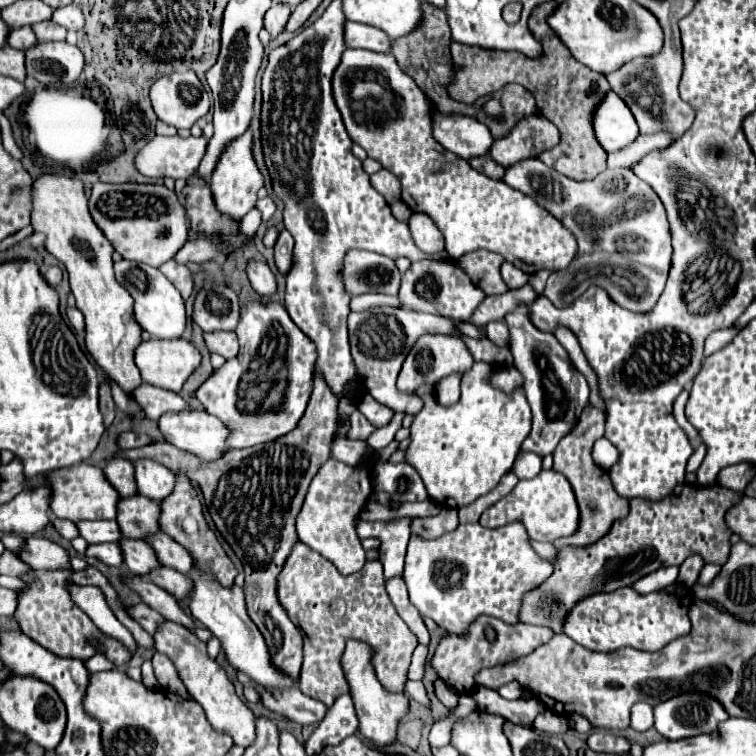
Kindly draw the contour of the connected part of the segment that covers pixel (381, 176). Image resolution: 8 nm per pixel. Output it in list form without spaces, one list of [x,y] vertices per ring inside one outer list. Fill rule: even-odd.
[[[380,170],[376,174],[370,176],[372,186],[392,204],[396,200],[400,200],[400,182],[396,182],[396,178],[392,176],[392,172],[388,170]]]

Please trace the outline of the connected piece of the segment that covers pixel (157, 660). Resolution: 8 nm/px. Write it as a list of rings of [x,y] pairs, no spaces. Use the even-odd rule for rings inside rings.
[[[156,652],[154,658],[152,658],[152,666],[154,666],[156,680],[158,680],[158,684],[160,684],[162,688],[166,688],[166,690],[170,690],[170,692],[176,692],[176,694],[180,694],[182,698],[188,698],[188,692],[186,692],[182,680],[178,678],[176,668],[174,668],[174,664],[168,660],[168,656]]]

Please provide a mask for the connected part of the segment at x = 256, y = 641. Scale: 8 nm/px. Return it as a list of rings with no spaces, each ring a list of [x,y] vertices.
[[[196,562],[192,566],[192,570],[188,572],[188,576],[192,578],[192,596],[188,596],[190,614],[196,620],[200,620],[222,642],[222,648],[226,652],[228,662],[234,668],[246,672],[256,684],[272,686],[272,688],[290,688],[290,686],[294,686],[294,682],[286,674],[282,674],[280,670],[276,670],[272,666],[268,648],[264,644],[264,638],[262,638],[260,630],[252,624],[250,616],[246,614],[242,588],[238,588],[238,586],[230,586],[230,588],[220,586],[214,580],[214,574],[200,570],[196,566]]]

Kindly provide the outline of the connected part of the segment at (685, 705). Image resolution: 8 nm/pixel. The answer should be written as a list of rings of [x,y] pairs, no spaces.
[[[692,692],[654,706],[654,718],[654,728],[666,740],[682,740],[716,732],[718,724],[728,720],[728,714],[714,698]]]

